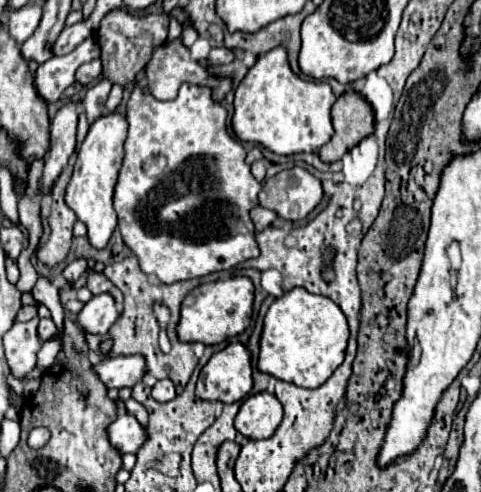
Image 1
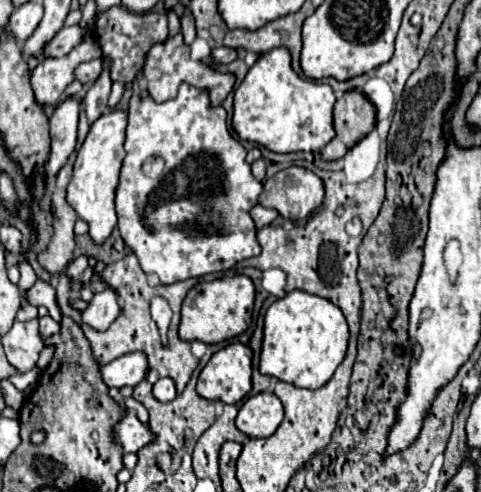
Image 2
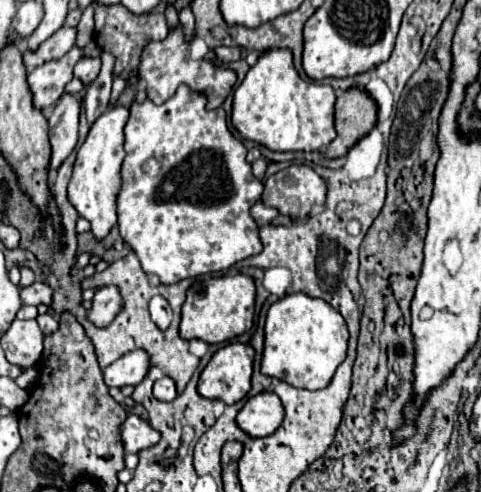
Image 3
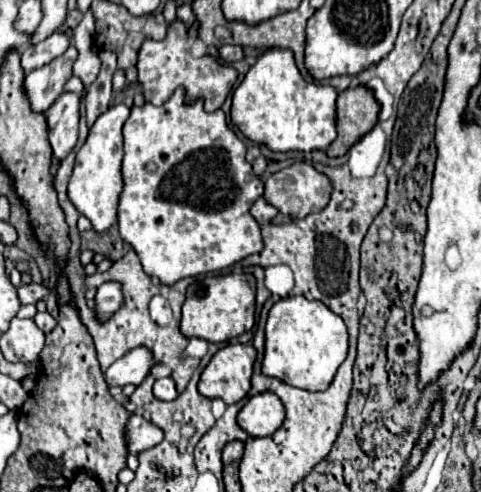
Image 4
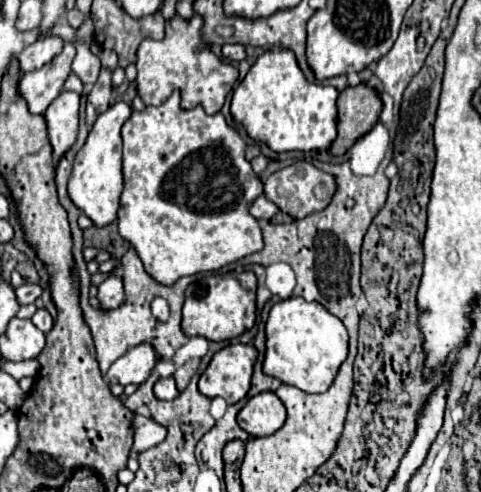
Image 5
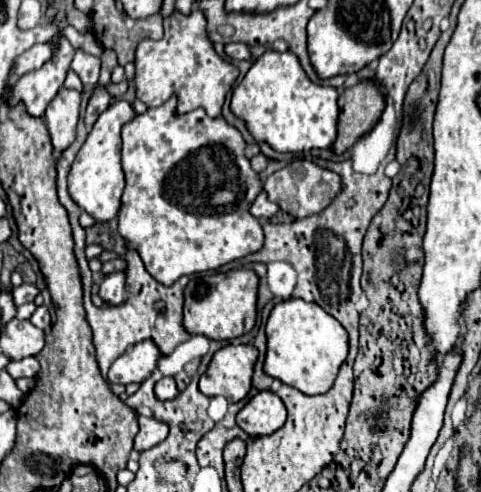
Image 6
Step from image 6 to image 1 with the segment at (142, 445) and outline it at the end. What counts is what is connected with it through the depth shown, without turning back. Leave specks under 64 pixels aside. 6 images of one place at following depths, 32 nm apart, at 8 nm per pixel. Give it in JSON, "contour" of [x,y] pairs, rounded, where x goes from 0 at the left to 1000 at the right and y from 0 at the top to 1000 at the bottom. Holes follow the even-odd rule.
{"contour":[[[243,817],[243,850],[229,862],[229,870],[225,870],[229,898],[254,923],[262,923],[262,919],[287,919],[291,907],[308,894],[304,870],[291,866],[291,858],[283,854],[279,841],[262,837],[249,843],[249,819],[256,817]]]}

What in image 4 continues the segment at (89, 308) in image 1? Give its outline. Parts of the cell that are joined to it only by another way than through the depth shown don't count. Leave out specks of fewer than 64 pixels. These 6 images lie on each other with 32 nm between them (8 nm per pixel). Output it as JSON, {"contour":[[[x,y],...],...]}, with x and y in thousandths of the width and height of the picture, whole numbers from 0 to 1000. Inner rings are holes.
{"contour":[[[241,569],[216,573],[200,598],[200,642],[208,650],[229,646],[254,622],[254,614],[258,614],[258,598],[254,598],[249,573]]]}

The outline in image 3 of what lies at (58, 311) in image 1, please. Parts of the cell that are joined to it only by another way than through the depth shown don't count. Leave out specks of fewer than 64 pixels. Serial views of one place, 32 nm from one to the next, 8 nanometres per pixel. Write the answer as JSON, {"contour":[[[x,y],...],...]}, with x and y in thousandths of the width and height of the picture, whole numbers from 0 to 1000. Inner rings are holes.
{"contour":[[[71,573],[62,581],[50,581],[42,585],[42,606],[50,618],[96,618],[104,622],[104,602],[108,602],[108,585],[91,573]]]}

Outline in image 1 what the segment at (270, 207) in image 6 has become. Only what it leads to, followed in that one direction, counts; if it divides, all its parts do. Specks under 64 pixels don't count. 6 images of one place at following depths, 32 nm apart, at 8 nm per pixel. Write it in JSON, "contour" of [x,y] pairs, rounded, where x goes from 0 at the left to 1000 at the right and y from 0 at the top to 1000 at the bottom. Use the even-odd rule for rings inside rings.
{"contour":[[[532,419],[532,423],[524,423],[520,439],[524,439],[524,447],[528,447],[532,472],[541,472],[541,467],[549,467],[553,459],[565,455],[565,447],[574,443],[574,431],[570,431],[570,427],[557,427],[557,423],[545,423],[545,419]]]}

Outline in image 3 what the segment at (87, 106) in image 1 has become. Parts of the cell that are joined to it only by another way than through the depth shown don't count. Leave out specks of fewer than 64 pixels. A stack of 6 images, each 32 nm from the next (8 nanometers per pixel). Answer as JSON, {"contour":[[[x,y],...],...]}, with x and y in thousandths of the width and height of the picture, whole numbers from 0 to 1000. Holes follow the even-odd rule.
{"contour":[[[229,106],[208,110],[212,142],[204,159],[183,175],[175,191],[175,220],[183,252],[195,252],[208,232],[216,232],[229,220],[229,179],[233,179],[233,150],[237,150],[237,126],[241,118]]]}

